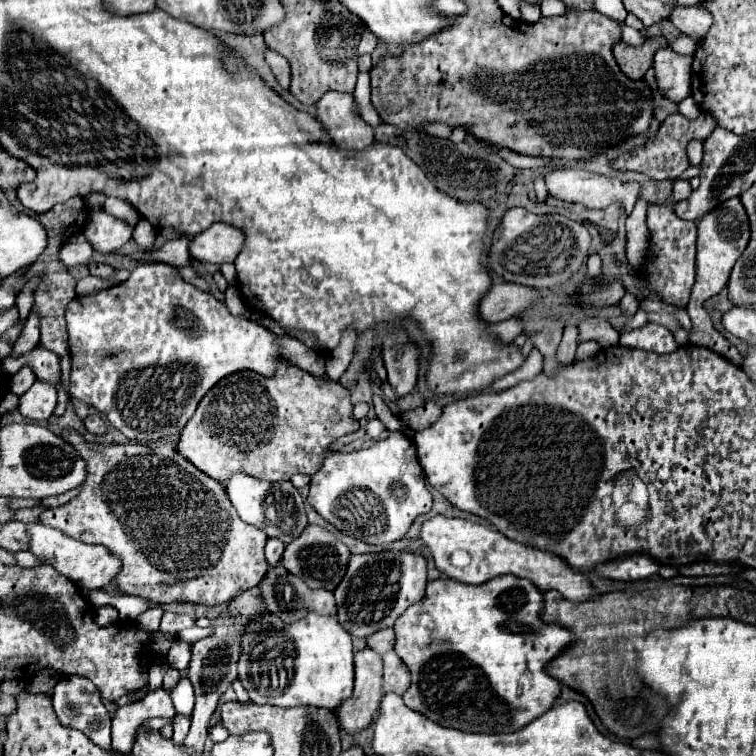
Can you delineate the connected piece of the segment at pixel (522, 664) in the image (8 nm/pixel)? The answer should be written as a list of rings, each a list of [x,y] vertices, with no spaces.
[[[501,575],[501,577],[495,577],[487,583],[483,583],[483,585],[463,585],[463,583],[457,583],[453,579],[447,579],[447,577],[429,581],[427,589],[425,589],[425,597],[419,603],[411,605],[393,625],[393,629],[395,629],[395,653],[403,659],[403,663],[411,671],[411,687],[403,695],[405,705],[423,713],[425,717],[429,717],[431,721],[435,721],[443,727],[453,727],[453,729],[461,729],[461,731],[475,731],[475,733],[511,733],[511,731],[521,729],[529,721],[533,721],[537,715],[543,715],[561,691],[561,683],[545,673],[545,665],[553,659],[553,655],[559,655],[559,651],[571,643],[573,635],[565,627],[543,623],[539,619],[541,611],[543,611],[543,593],[531,581],[519,579],[515,575]]]

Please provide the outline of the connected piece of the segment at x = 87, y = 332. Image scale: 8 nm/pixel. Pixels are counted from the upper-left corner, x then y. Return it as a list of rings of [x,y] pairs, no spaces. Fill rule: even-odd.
[[[143,263],[131,271],[127,281],[95,295],[73,299],[67,307],[67,331],[73,397],[93,405],[115,429],[139,441],[157,441],[179,433],[205,391],[225,375],[243,369],[273,375],[277,359],[283,359],[269,329],[251,319],[229,315],[221,301],[185,283],[165,263]]]

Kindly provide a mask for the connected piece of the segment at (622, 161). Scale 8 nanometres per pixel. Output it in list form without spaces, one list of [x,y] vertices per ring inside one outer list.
[[[701,111],[697,119],[687,119],[681,113],[673,113],[661,123],[657,135],[651,137],[643,149],[619,155],[615,167],[621,171],[641,171],[653,179],[677,179],[689,167],[689,161],[685,159],[685,145],[691,139],[703,139],[705,141],[713,133],[715,127],[717,127],[717,121],[705,111]]]

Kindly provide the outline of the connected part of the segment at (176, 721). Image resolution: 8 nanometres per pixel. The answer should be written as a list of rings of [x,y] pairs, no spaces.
[[[187,715],[173,717],[173,741],[175,743],[183,743],[185,735],[189,733],[189,723],[191,723],[191,717],[187,717]]]

